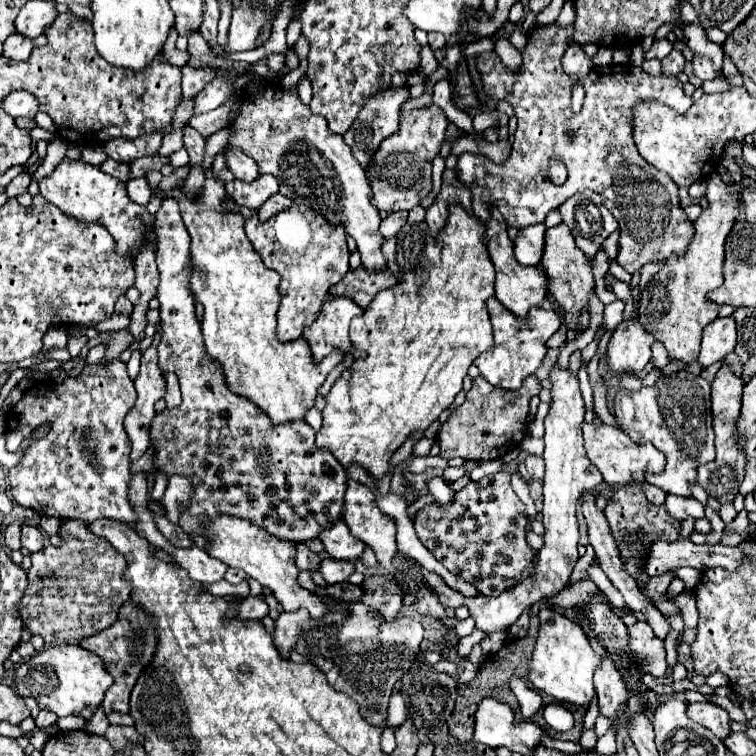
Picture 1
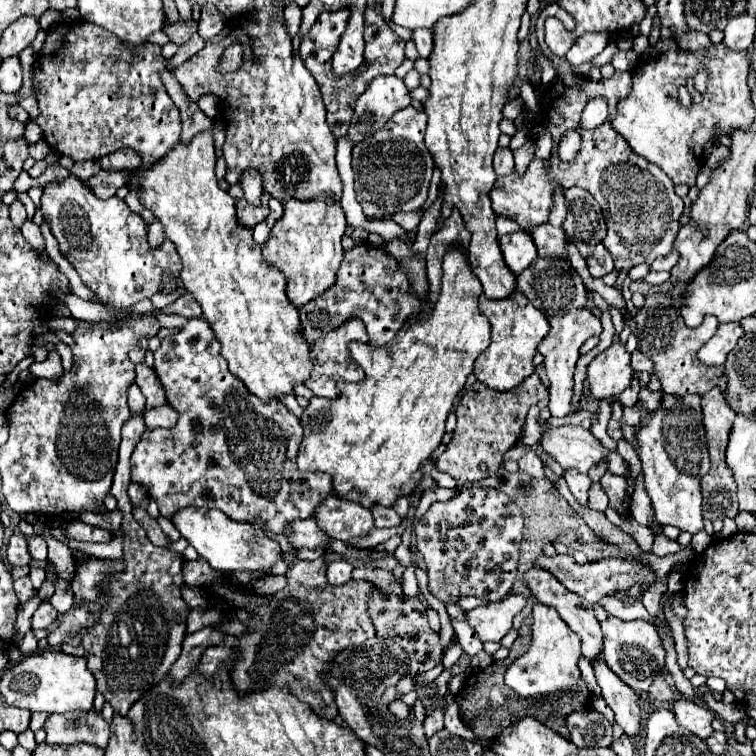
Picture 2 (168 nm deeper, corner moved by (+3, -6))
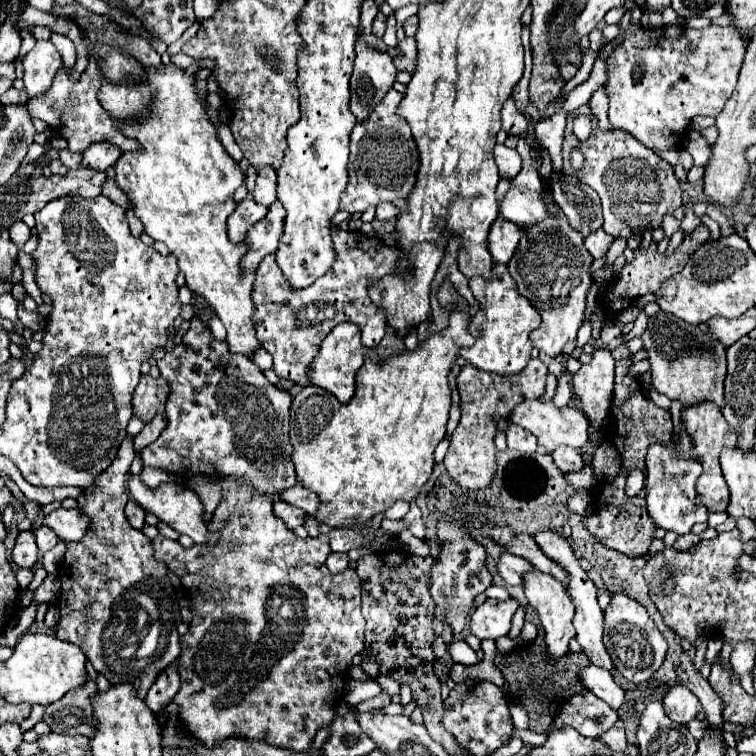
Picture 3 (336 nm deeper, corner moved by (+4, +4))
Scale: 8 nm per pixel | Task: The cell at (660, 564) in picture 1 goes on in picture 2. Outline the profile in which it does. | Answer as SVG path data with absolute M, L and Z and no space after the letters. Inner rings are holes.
M538 556L536 560L538 566L542 566L544 570L552 572L570 592L582 596L584 600L596 604L598 600L612 596L616 592L628 592L632 588L642 588L648 586L656 580L656 572L642 564L640 560L624 560L624 558L604 558L598 562L586 562L586 564L576 564L572 556Z

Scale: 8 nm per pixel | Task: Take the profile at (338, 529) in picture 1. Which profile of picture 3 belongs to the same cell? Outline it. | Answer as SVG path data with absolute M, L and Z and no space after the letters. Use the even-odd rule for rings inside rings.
M277 500L277 502L273 504L273 512L275 512L275 516L279 516L279 518L285 522L285 526L287 526L289 530L295 530L297 526L303 526L303 524L305 524L305 514L303 514L303 510L301 510L301 508L295 508L295 506L287 504L287 502Z

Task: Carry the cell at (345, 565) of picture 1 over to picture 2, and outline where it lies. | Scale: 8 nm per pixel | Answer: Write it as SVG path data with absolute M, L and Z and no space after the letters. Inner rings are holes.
M334 560L328 564L328 570L326 570L326 578L332 586L342 586L344 582L348 582L352 576L352 564L348 564L346 560Z

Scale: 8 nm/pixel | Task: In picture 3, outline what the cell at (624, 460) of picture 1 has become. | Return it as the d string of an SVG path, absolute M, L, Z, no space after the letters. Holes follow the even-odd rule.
M527 400L521 402L519 406L513 408L513 412L509 414L509 420L519 424L521 428L525 428L527 432L531 432L537 442L541 446L545 446L549 452L553 452L557 446L573 446L573 448L581 448L585 444L585 416L581 410L571 408L571 406L563 406L557 408L553 402L541 402L541 400Z

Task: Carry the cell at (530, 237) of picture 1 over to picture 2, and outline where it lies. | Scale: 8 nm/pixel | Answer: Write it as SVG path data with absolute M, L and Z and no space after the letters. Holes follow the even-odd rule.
M518 230L512 234L506 234L500 238L500 250L504 254L506 266L518 276L522 274L536 258L536 246L532 242L530 232L526 230Z

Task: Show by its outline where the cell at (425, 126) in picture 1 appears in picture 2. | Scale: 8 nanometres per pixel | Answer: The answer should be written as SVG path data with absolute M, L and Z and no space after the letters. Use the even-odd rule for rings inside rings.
M406 106L386 122L384 130L378 130L368 142L356 144L352 150L356 194L366 218L384 218L396 212L418 210L426 202L434 160L426 150L424 130L426 114Z

